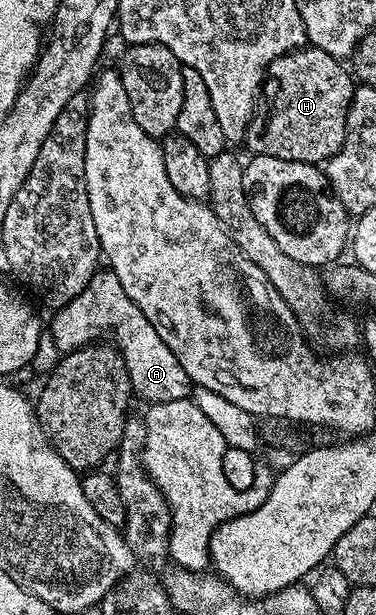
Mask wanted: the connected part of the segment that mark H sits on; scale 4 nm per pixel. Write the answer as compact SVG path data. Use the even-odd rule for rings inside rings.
M303 46L294 52L277 56L266 68L254 117L246 127L245 147L250 147L249 151L256 156L325 165L338 153L340 146L344 146L348 110L354 100L356 80L348 68L346 73L345 67L347 65L343 61L313 46Z

